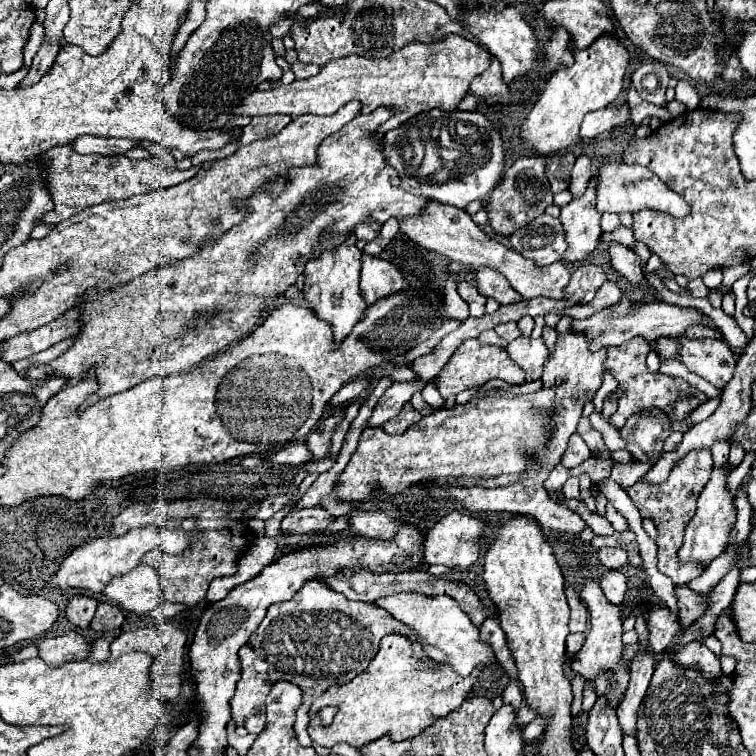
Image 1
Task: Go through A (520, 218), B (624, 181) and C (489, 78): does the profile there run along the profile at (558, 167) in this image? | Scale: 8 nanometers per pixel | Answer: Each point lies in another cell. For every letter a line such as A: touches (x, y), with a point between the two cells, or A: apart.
A: touches (547, 177)
B: apart
C: apart

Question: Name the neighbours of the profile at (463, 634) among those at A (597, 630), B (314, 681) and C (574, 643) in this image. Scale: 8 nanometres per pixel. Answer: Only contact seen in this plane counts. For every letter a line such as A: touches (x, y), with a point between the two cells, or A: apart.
A: apart
B: touches (407, 628)
C: apart

